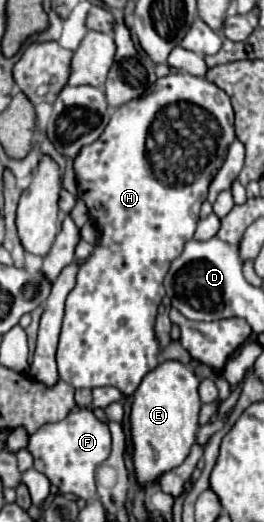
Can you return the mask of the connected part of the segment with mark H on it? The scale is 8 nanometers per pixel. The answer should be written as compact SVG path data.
M170 72L168 76L158 78L152 84L152 88L148 88L148 92L144 92L144 96L138 96L136 100L130 100L128 104L122 104L120 108L116 108L114 114L112 114L112 120L106 126L106 130L102 132L100 140L96 140L96 144L90 144L88 148L80 150L80 156L76 156L76 160L74 160L78 196L88 206L90 218L100 226L100 240L98 240L94 252L90 254L90 258L80 266L76 286L66 298L66 316L64 316L64 322L62 322L62 334L60 334L60 344L58 344L58 352L56 352L60 380L72 384L74 388L114 386L120 392L124 392L126 396L132 396L136 392L136 388L140 386L142 378L158 366L160 346L158 346L158 340L154 336L154 320L156 320L156 310L158 310L158 306L164 298L162 280L164 280L164 276L170 268L170 262L176 256L180 256L180 252L184 250L186 240L190 240L194 236L200 206L208 196L208 186L210 186L212 178L216 176L216 168L222 164L224 154L226 154L228 146L234 142L234 138L236 138L236 134L234 134L234 112L232 112L232 104L230 104L228 94L222 88L218 88L216 84L208 82L206 78L196 78L196 76L186 74L186 72Z

